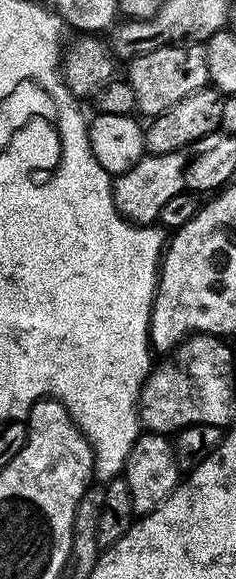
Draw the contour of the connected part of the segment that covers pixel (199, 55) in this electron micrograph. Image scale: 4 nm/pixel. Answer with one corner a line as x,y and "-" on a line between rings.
202,45
157,47
147,55
138,56
131,67
134,68
128,82
138,98
138,111
149,117
163,115
172,105
180,105
184,97
192,97
211,86
206,47

